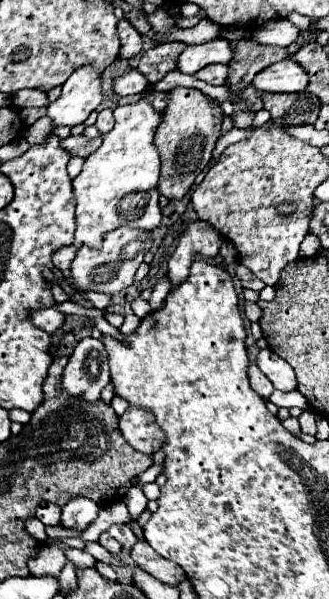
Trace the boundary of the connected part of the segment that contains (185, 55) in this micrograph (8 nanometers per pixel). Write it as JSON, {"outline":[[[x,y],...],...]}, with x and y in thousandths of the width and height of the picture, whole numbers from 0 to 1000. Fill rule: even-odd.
{"outline":[[[650,65],[614,75],[571,75],[535,102],[535,115],[565,125],[590,125],[638,105],[693,105],[705,98],[705,78],[687,65]]]}

